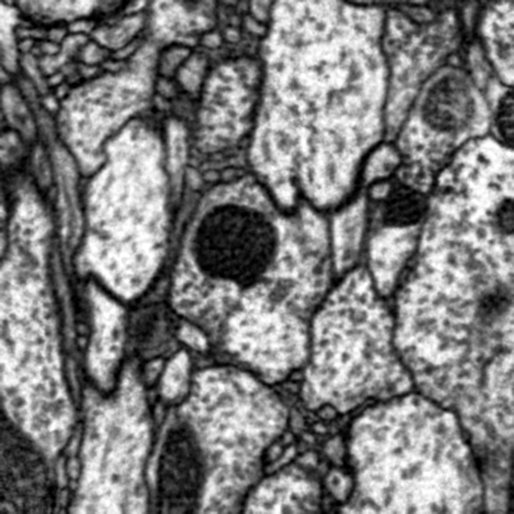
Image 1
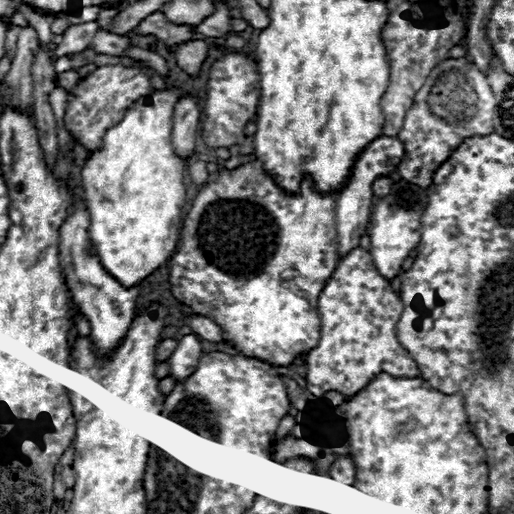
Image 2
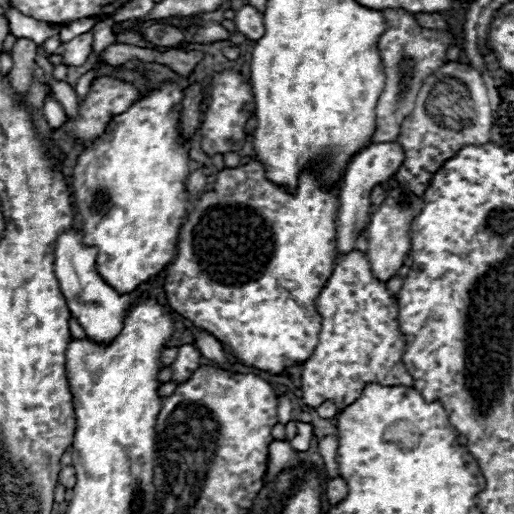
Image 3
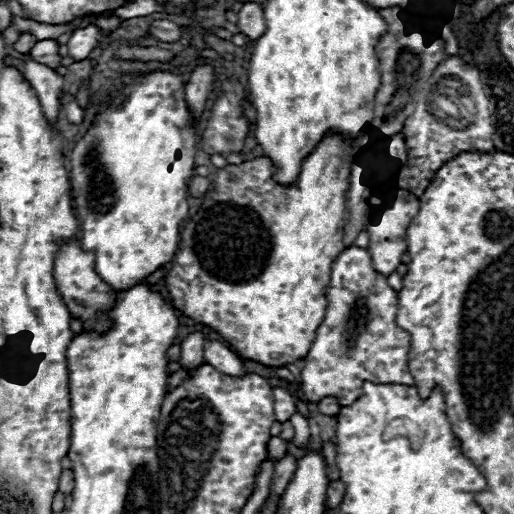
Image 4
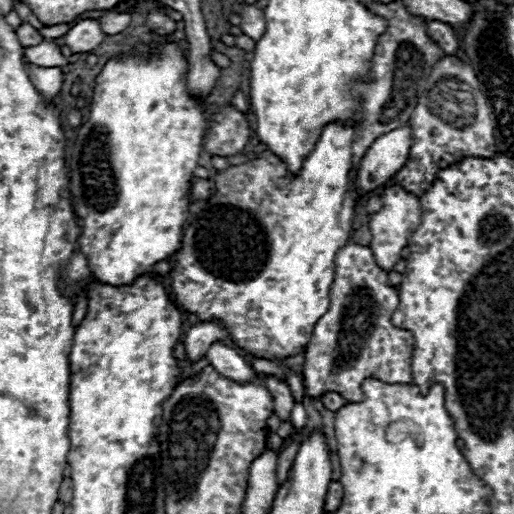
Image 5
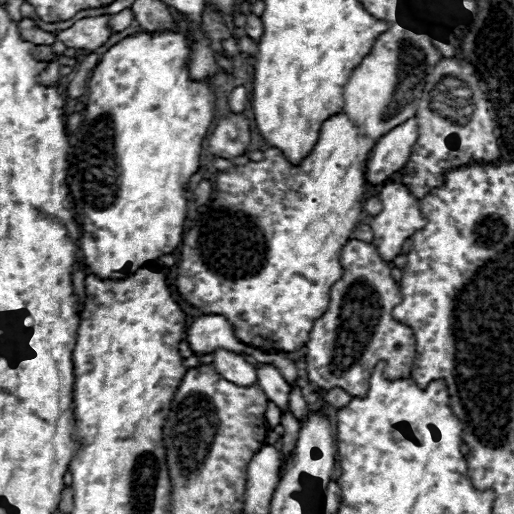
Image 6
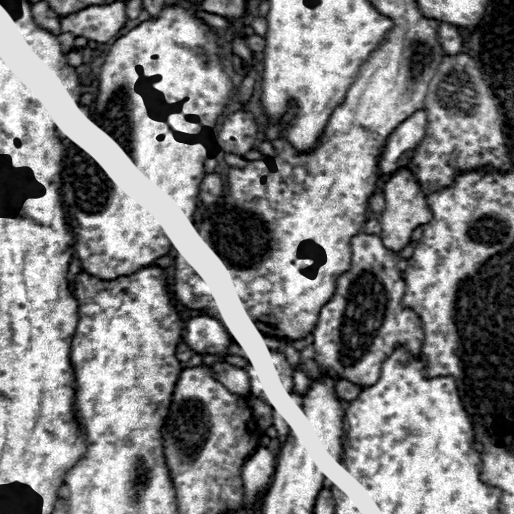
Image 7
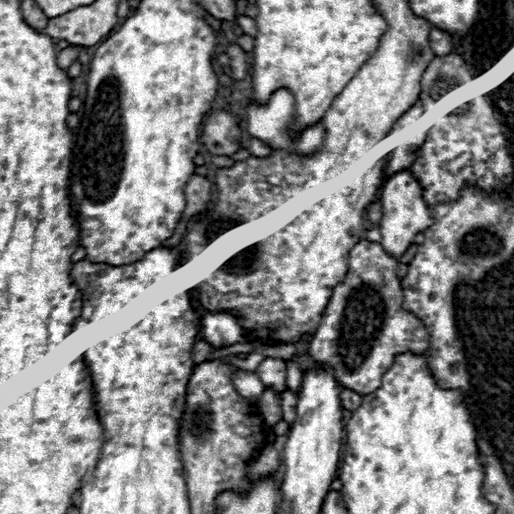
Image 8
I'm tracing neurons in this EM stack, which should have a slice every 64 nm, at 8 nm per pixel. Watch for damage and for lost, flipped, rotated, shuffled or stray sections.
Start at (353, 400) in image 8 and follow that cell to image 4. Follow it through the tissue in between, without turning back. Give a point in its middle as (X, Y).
(329, 407)

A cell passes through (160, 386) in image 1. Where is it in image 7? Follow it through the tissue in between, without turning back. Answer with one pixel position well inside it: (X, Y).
(203, 335)

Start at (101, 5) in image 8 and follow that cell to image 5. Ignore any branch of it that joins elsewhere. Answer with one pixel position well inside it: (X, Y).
(87, 35)

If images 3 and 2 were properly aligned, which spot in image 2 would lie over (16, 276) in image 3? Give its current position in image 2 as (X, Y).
(20, 267)

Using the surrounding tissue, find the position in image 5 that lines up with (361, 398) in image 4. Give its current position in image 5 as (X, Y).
(361, 398)

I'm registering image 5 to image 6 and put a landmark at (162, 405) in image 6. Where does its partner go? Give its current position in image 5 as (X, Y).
(162, 405)

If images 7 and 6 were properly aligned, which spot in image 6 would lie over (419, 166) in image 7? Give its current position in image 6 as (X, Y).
(414, 170)

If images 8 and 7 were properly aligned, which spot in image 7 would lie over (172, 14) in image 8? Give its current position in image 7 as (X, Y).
(187, 18)

